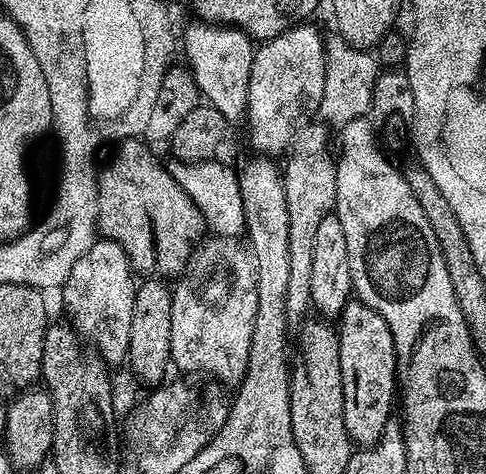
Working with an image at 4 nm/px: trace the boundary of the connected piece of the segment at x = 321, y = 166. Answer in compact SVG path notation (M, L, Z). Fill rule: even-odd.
M315 122L306 127L301 134L298 135L297 139L294 140L293 146L287 151L286 166L283 165L283 184L285 186L285 202L288 205L288 294L286 295L286 318L291 325L298 326L307 319L308 313L311 309L310 303L310 287L312 286L312 250L314 248L314 240L316 238L316 229L320 227L320 221L322 221L325 216L331 215L334 211L334 204L336 198L336 170L337 170L337 159L335 158L333 149L330 150L330 132L329 130L321 124L321 122Z

